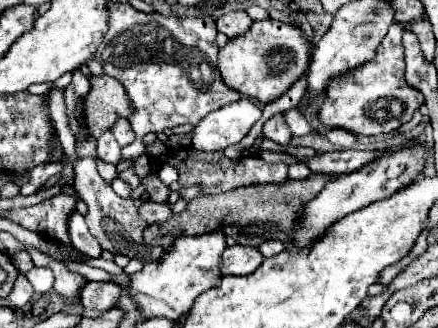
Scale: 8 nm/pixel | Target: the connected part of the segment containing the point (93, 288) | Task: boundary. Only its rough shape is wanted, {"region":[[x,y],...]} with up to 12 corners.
{"region":[[87,282],[79,294],[85,310],[111,310],[121,294],[113,282]]}

